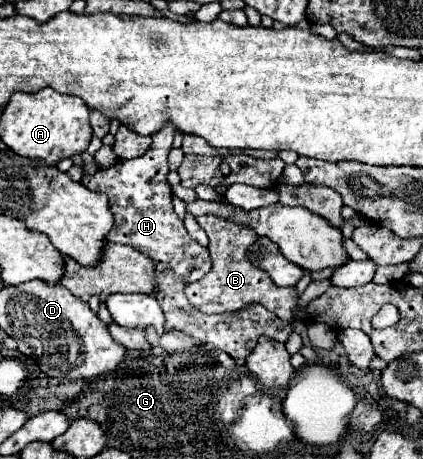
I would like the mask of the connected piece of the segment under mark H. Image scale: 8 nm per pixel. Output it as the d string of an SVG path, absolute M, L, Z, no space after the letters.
M170 121L162 125L160 131L152 133L152 145L148 151L138 159L118 159L108 169L98 169L94 175L84 175L82 183L90 191L106 193L110 199L110 211L114 215L114 227L108 233L106 241L130 245L150 257L156 267L156 287L154 297L158 299L164 315L166 315L166 329L178 329L190 337L196 337L200 343L208 343L216 349L226 351L234 359L244 359L250 355L248 347L254 349L256 339L260 335L274 337L276 341L286 341L292 325L278 319L262 305L250 305L240 309L238 313L224 313L224 315L204 315L194 309L184 297L184 285L190 281L200 279L204 273L210 271L210 255L208 249L194 241L182 219L174 213L172 207L172 187L166 181L168 175L168 151L172 149L174 127Z

